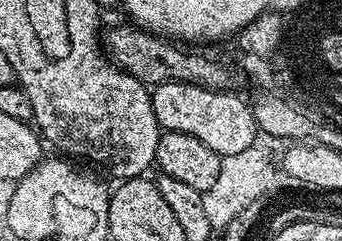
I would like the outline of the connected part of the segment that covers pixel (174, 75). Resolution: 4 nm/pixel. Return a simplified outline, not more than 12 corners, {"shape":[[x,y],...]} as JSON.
{"shape":[[134,25],[105,31],[112,63],[148,85],[232,86],[223,63]]}

